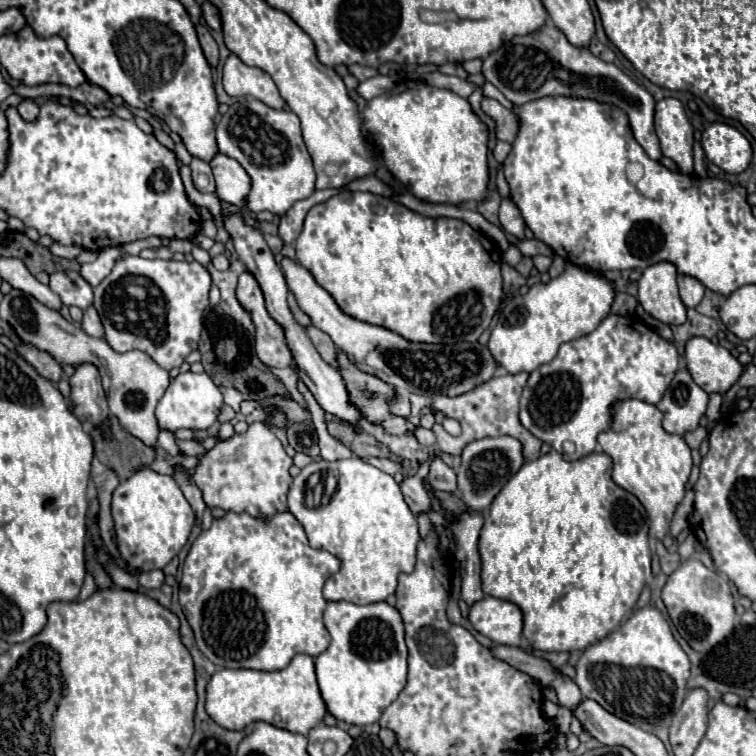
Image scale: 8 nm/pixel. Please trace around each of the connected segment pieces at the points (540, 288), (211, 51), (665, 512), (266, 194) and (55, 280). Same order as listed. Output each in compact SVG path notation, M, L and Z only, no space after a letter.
M566 265L566 271L552 279L550 283L538 283L534 287L530 287L530 291L526 295L514 295L512 301L504 307L504 311L498 317L496 327L490 333L490 341L488 341L488 349L492 353L492 357L496 357L496 363L510 375L516 373L532 373L534 369L538 369L540 365L552 361L556 357L556 351L562 343L572 341L576 337L582 337L586 333L590 333L592 329L596 329L596 325L610 313L610 305L614 301L614 287L610 281L606 281L602 275L578 269L576 265Z
M202 23L196 25L196 31L198 31L198 39L200 39L200 45L202 45L202 49L204 49L204 55L206 55L208 63L210 63L212 67L216 67L216 65L218 65L218 45L216 45L214 37L210 35L208 27L202 25Z
M624 399L612 405L612 425L608 431L600 433L598 445L614 461L614 483L636 495L644 505L652 523L650 537L664 539L670 531L674 509L684 497L684 485L692 469L686 441L680 435L670 435L662 429L662 413L656 405L640 399Z
M242 99L230 105L216 127L220 153L236 159L252 177L252 191L246 207L254 213L270 211L284 215L296 201L314 193L314 167L302 141L300 119L286 109L272 109L258 99Z
M76 271L52 273L50 275L50 289L60 295L60 299L66 307L76 305L80 309L86 309L92 305L92 287Z

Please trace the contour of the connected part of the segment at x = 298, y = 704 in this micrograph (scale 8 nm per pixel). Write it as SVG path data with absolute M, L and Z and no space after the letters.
M296 655L286 669L270 671L270 673L254 671L254 669L218 669L206 685L206 713L220 727L232 729L232 731L242 731L252 723L264 721L274 727L306 735L314 725L322 723L322 717L326 715L326 705L320 697L320 689L316 683L314 659L310 655Z

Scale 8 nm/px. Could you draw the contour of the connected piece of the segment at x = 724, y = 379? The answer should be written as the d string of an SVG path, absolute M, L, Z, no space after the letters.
M690 337L684 349L686 369L706 393L726 393L742 375L742 365L722 345L706 337Z

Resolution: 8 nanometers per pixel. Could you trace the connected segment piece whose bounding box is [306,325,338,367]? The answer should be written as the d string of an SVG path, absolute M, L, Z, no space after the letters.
M308 325L308 327L306 327L306 333L308 333L312 345L316 347L316 351L322 355L322 359L324 359L328 365L338 367L338 363L336 363L336 349L334 349L332 339L330 339L324 331L316 329L314 325Z

